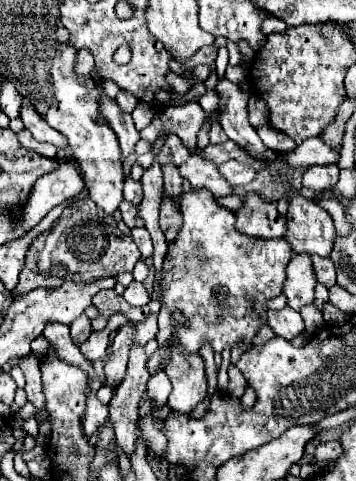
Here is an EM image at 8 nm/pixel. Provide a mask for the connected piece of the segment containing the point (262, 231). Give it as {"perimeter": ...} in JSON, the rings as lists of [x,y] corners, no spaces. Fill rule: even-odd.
{"perimeter":[[[248,193],[246,205],[238,211],[238,229],[256,237],[284,237],[286,219],[278,213],[272,201],[262,199],[258,193]]]}

